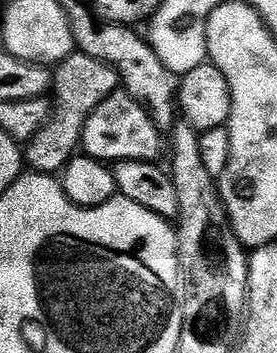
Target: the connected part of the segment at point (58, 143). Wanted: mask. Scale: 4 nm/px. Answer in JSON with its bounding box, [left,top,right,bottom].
[25,52,120,174]

